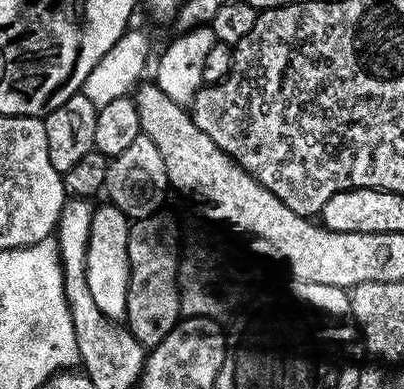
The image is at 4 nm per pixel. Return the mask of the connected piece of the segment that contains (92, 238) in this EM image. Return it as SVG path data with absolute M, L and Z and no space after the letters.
M112 203L98 204L91 219L91 235L87 239L87 287L91 287L91 296L99 311L109 321L124 322L127 311L127 287L129 286L129 260L127 259L127 235L131 224L122 209Z

